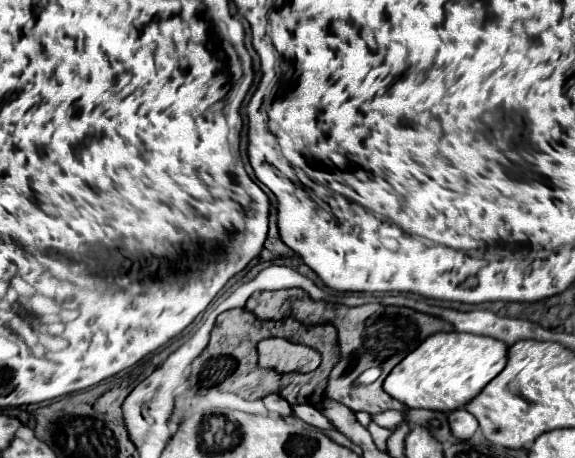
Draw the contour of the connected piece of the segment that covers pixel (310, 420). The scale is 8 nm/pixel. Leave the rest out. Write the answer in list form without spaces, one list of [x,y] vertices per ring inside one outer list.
[[[294,404],[292,408],[294,408],[294,416],[300,418],[300,420],[304,420],[306,424],[312,424],[312,426],[322,428],[322,430],[332,428],[332,424],[330,424],[330,422],[316,410],[316,408],[306,406],[306,404]]]

